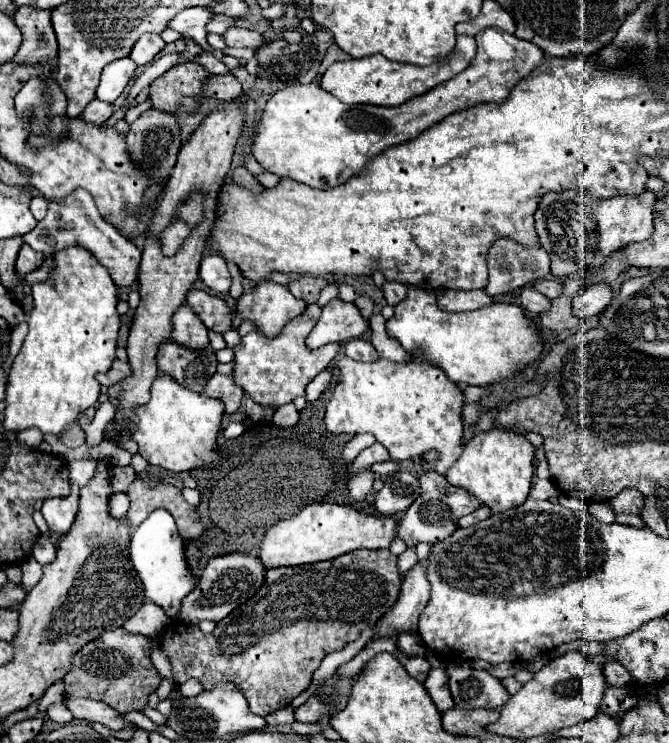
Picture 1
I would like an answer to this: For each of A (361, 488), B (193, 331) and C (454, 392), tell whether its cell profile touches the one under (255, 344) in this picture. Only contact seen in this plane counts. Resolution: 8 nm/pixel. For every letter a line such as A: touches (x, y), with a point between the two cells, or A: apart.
A: apart
B: apart
C: touches (336, 359)

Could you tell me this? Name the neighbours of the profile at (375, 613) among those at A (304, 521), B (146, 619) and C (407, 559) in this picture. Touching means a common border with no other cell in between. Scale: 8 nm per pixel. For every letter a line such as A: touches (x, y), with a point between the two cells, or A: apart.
A: touches (328, 559)
B: touches (164, 632)
C: touches (398, 570)

